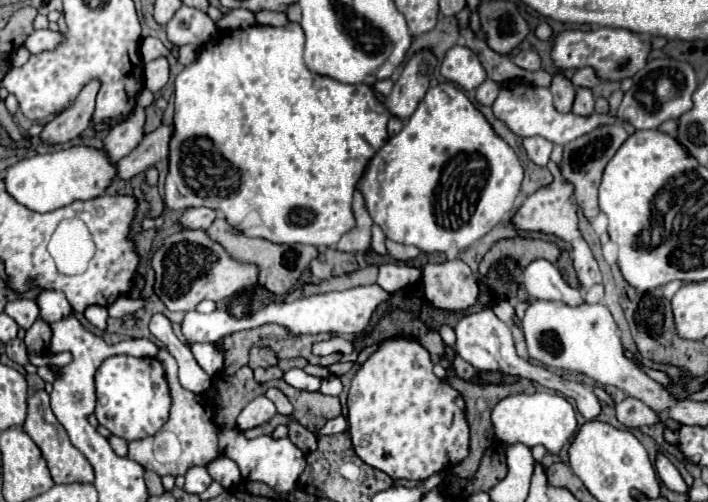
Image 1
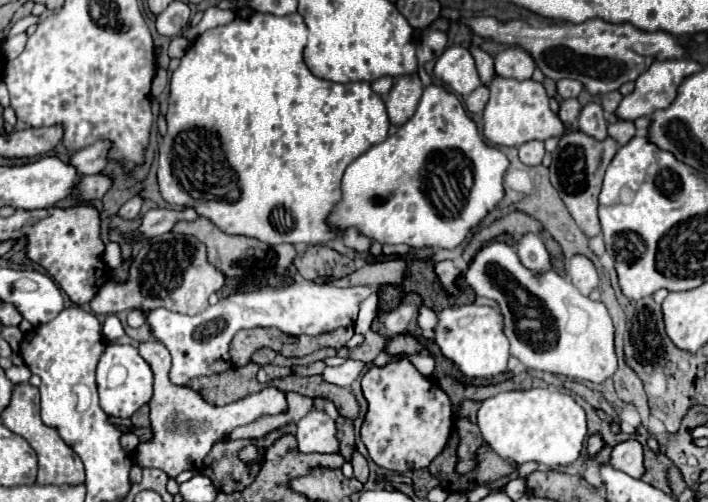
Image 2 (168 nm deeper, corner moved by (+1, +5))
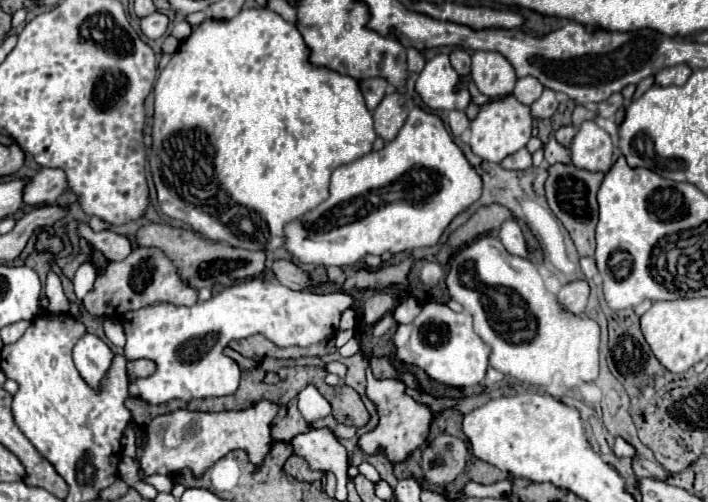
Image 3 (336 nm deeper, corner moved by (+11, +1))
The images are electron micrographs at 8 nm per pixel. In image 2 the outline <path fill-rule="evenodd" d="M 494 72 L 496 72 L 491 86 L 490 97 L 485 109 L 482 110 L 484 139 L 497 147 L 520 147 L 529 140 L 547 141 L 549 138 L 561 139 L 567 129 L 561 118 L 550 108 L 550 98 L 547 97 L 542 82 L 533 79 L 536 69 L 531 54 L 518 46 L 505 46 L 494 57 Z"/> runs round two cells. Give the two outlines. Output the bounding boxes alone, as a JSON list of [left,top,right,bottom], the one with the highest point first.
[[494,46,536,80],[482,76,567,147]]

